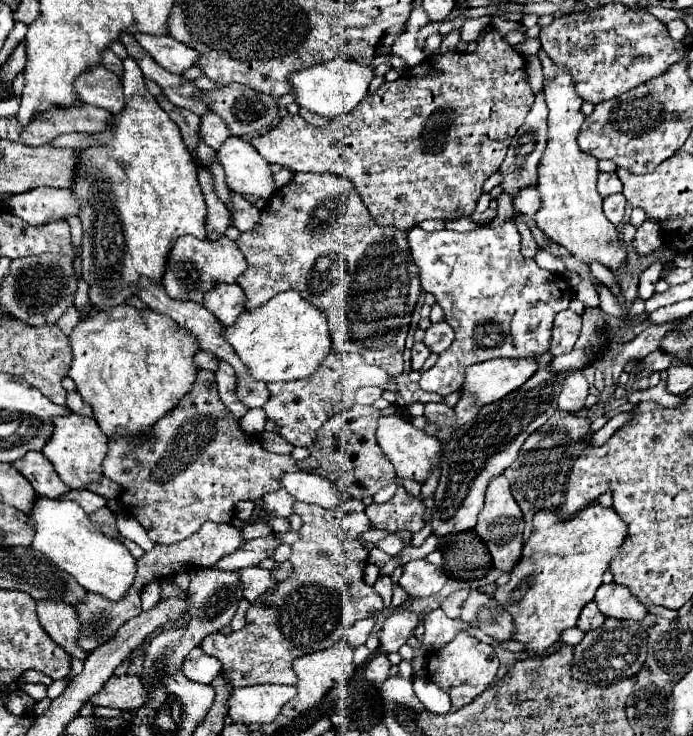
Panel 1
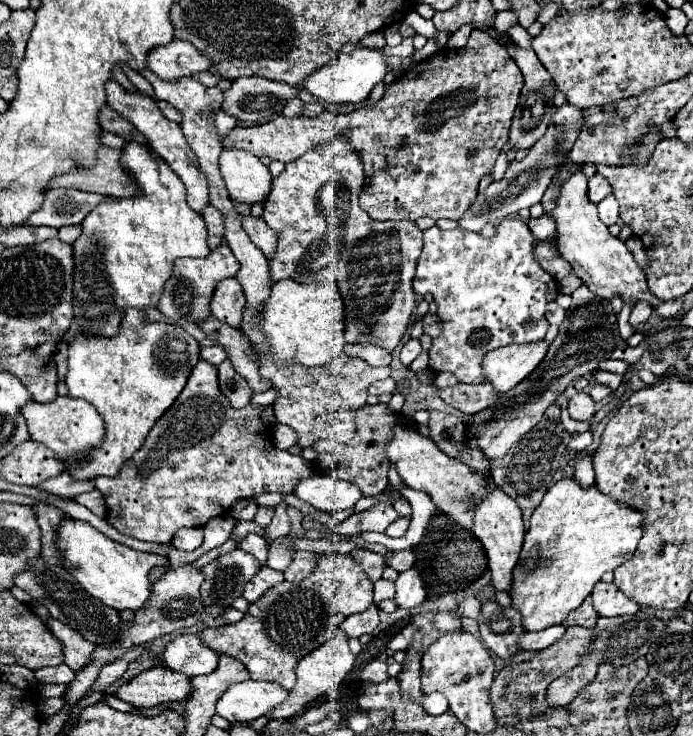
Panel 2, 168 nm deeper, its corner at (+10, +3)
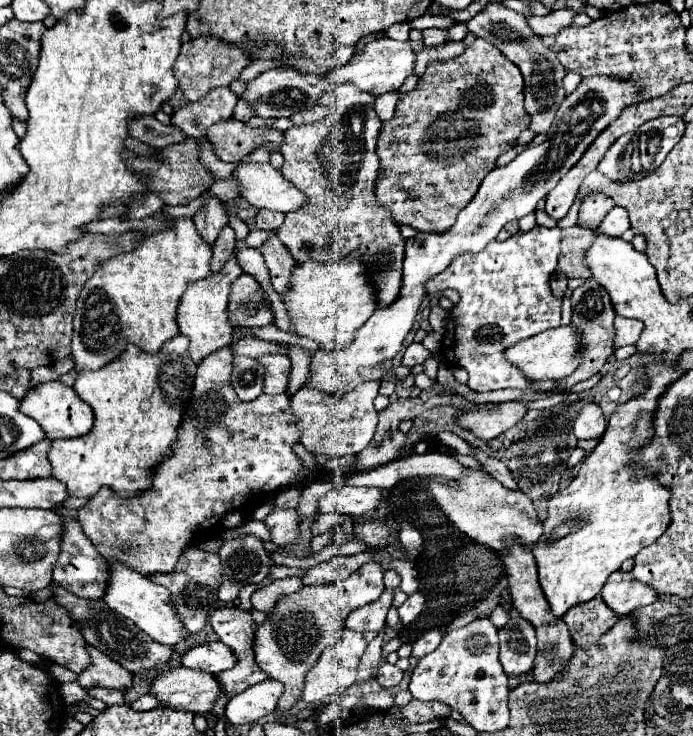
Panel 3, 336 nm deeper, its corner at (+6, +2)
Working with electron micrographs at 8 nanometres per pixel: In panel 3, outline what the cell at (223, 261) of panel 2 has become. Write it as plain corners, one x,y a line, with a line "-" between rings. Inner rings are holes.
252,230
244,240
238,240
236,242
236,248
234,248
234,254
232,258
224,264
224,268
220,268
220,272
216,274
210,274
208,278
204,280
196,280
192,284
188,284
184,296
180,298
180,304
178,304
178,310
176,310
176,322
178,322
178,328
184,336
190,338
190,358
198,362
202,362
202,358
206,358
208,354
228,346
232,342
232,324
228,322
228,316
226,316
226,308
228,308
228,294
230,294
230,284
244,272
242,266
238,264
238,252
244,248
244,246
260,246
262,240
268,238
268,232
262,232
262,230

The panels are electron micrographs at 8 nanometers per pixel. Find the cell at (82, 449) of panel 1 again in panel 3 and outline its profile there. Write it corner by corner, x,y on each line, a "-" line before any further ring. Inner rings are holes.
46,382
40,384
38,388
34,388
32,392
28,392
28,396
24,396
20,410
34,418
42,430
46,432
48,440
68,440
68,438
80,438
84,434
88,434
92,430
94,424
94,412
92,406
86,404
84,400
78,398
78,394
74,392
74,388
64,386
62,382

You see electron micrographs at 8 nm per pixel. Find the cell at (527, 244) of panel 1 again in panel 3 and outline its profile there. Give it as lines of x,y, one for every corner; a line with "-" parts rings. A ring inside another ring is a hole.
564,228
562,230
562,252
560,252
560,260
558,260
558,268
560,272
564,272
568,278
590,278
590,270
586,268
582,256
584,250
592,244
594,234
586,228

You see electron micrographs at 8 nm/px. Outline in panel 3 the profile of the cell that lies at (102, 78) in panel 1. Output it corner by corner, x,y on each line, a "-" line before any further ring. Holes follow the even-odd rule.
206,194
204,196
204,208
200,208
200,212
196,212
194,216
194,224
200,232
200,236
212,244
220,232
220,228
224,224
228,224
228,218
226,218
226,212
224,212
224,206
220,200
216,200
214,196

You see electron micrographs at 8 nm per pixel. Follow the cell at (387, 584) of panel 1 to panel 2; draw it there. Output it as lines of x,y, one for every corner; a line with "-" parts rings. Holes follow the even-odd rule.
378,579
374,583
374,603
380,603
382,599
392,599
394,593
396,593
396,589
394,589
394,583
392,581

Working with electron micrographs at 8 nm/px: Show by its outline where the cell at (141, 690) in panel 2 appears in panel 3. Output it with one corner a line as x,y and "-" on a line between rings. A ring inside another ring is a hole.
172,668
152,682
150,694
166,708
206,714
220,696
220,686
208,672

